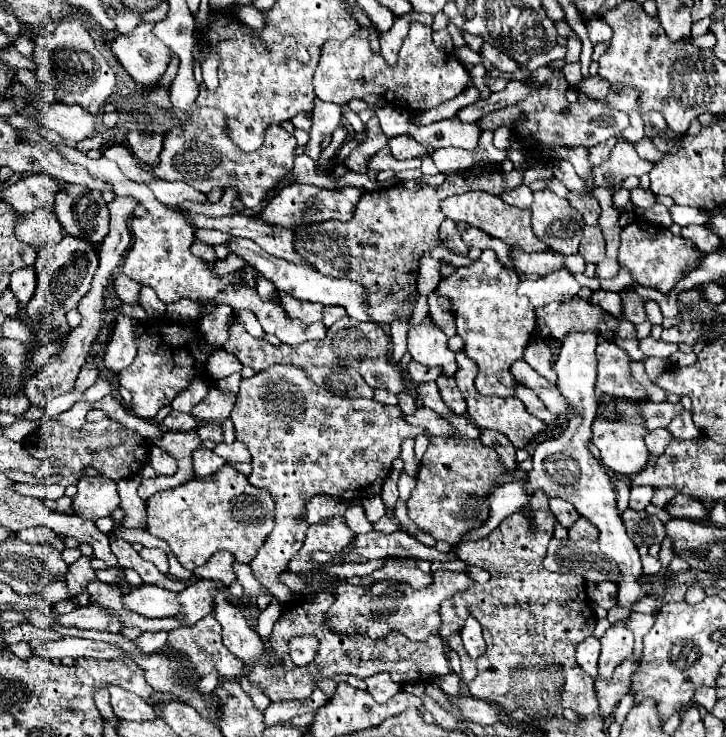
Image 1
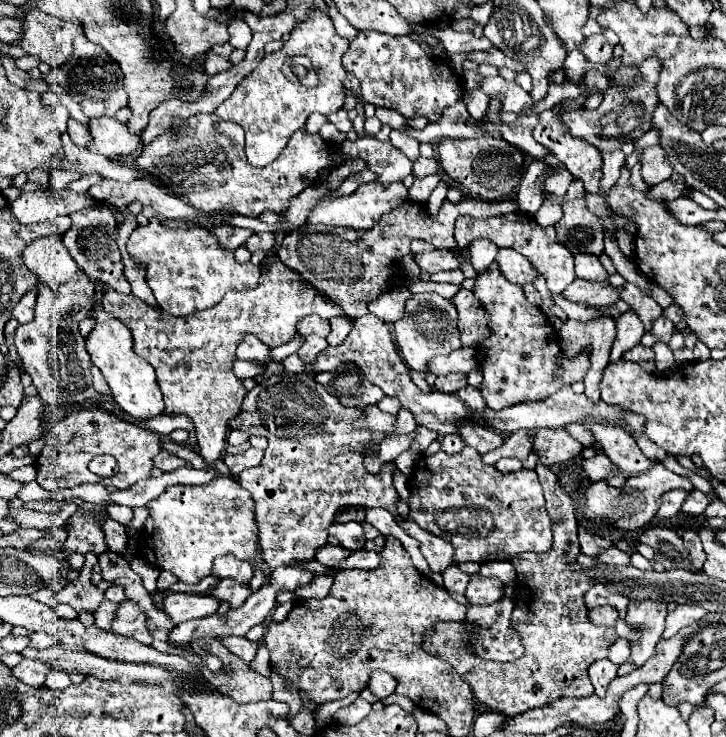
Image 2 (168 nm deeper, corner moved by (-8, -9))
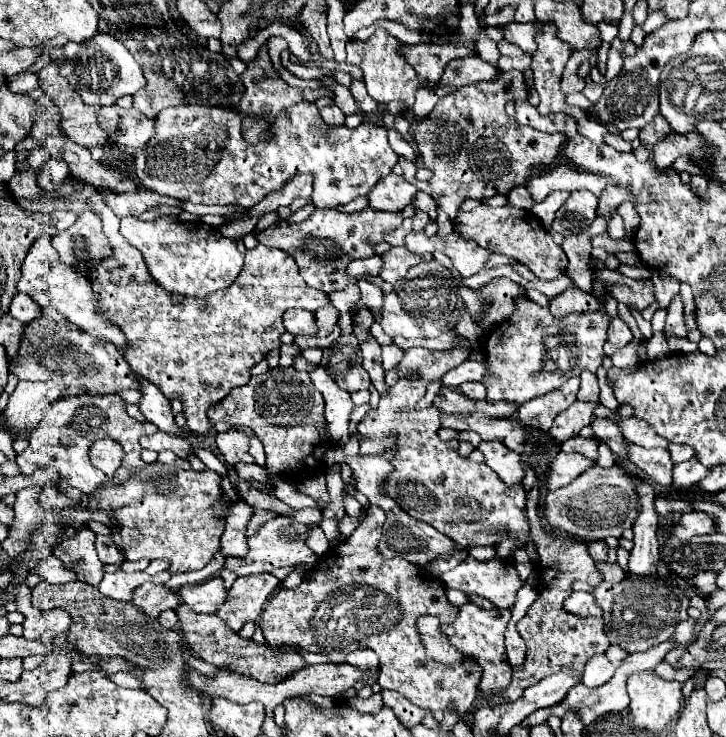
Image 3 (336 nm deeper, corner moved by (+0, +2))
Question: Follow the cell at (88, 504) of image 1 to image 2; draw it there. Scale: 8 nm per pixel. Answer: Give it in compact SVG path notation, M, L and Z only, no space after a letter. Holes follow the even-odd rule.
M83 504L71 518L71 528L69 538L63 546L65 554L71 552L79 552L79 554L95 554L101 556L103 552L107 552L107 544L105 544L105 536L103 530L97 526L99 518L103 518L105 514L105 506L107 504Z

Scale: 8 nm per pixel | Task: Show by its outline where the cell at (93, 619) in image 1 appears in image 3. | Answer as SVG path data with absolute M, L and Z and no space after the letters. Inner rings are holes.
M143 583L141 587L135 589L131 603L143 611L147 617L159 617L161 611L165 609L177 609L179 599L175 597L175 593L163 585L155 585L155 583Z

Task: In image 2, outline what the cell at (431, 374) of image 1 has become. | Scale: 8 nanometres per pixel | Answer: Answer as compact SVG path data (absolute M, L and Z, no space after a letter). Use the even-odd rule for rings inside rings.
M447 374L435 380L435 390L447 392L447 394L455 394L459 392L459 388L465 388L465 386L467 386L467 374Z

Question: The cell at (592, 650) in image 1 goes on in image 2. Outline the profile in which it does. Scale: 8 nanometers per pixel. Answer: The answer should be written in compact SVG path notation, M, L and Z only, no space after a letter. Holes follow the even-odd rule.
M597 660L595 664L591 664L589 668L589 676L591 676L591 682L595 686L595 694L597 696L605 696L611 680L617 678L617 668L611 660Z

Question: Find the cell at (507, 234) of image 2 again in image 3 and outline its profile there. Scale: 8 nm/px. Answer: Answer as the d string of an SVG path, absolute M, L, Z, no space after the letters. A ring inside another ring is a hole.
M481 203L469 213L457 213L457 217L453 219L453 233L463 239L471 239L487 249L495 249L499 255L517 259L519 263L527 265L539 279L555 279L563 275L563 269L567 267L565 251L553 241L551 233L539 223L539 219L527 209L517 209L511 205L489 207Z

